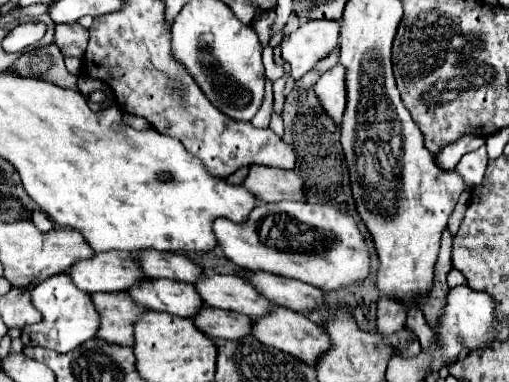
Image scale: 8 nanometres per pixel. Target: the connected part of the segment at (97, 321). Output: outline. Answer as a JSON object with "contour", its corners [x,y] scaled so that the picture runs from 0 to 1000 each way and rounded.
{"contour":[[[136,709],[112,715],[96,725],[88,741],[61,757],[61,783],[65,798],[84,819],[84,840],[45,861],[41,887],[53,908],[88,908],[88,914],[104,914],[108,924],[136,924],[147,908],[163,903],[167,893],[183,887],[198,851],[198,830],[183,804],[179,772],[171,772],[171,762],[159,762],[143,746]]]}

